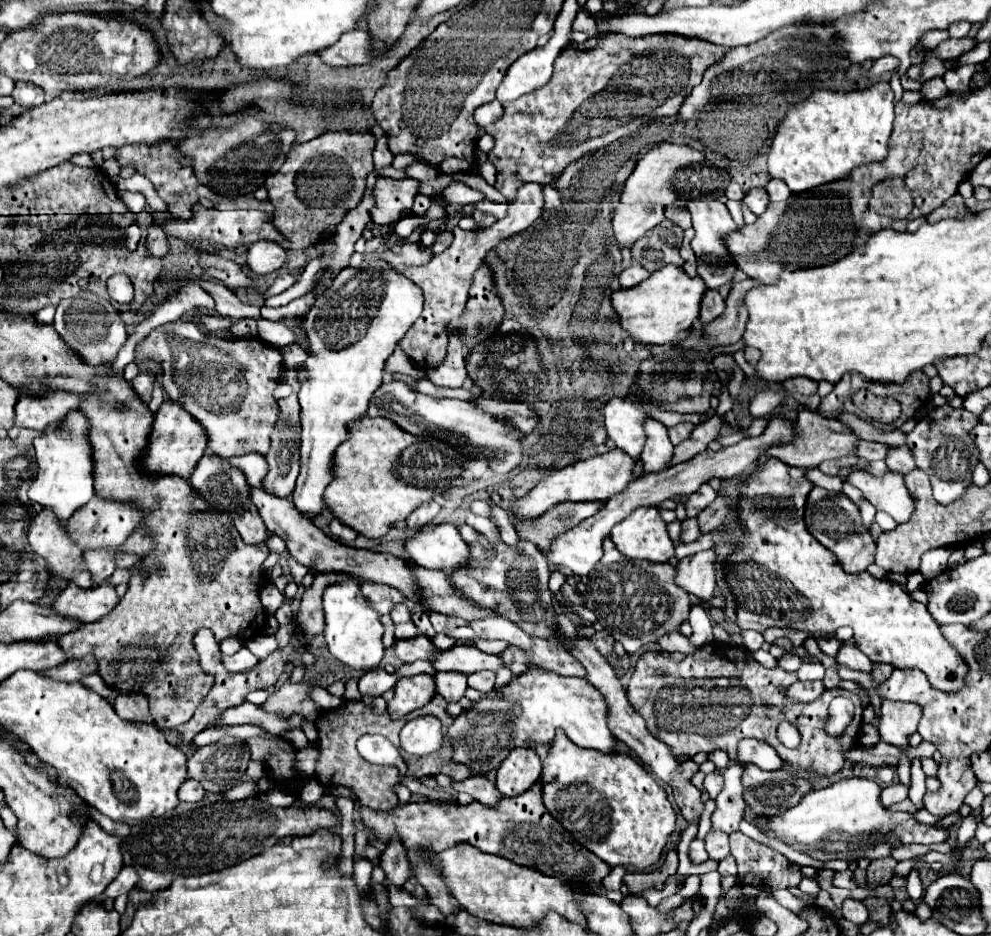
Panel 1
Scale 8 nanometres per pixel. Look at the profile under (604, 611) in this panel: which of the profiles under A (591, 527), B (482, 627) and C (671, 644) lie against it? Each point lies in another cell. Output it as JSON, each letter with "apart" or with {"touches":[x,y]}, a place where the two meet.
{"A":{"touches":[602,555]},"B":"apart","C":{"touches":[664,634]}}

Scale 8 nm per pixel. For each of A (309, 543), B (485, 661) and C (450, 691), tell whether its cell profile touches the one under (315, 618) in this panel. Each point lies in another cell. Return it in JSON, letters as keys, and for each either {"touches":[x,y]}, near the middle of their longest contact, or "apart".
{"A":{"touches":[342,572]},"B":"apart","C":"apart"}

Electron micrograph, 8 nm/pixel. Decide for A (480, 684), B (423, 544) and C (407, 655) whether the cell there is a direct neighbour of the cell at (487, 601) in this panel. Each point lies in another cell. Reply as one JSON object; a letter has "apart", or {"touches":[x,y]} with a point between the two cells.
{"A":"apart","B":{"touches":[464,561]},"C":"apart"}

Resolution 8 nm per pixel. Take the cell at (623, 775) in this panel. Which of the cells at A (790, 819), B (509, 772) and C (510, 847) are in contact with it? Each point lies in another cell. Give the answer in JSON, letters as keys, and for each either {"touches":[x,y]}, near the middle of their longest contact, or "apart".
{"A":"apart","B":{"touches":[541,770]},"C":{"touches":[568,830]}}

